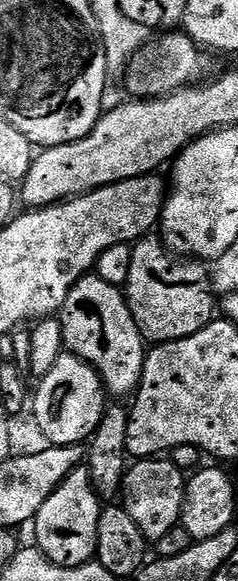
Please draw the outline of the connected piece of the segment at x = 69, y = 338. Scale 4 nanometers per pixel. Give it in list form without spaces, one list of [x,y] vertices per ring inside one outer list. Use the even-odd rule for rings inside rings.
[[[96,273],[85,275],[74,285],[71,293],[67,293],[67,301],[61,306],[59,318],[65,351],[91,363],[110,396],[132,396],[141,386],[147,343],[135,325],[135,317],[124,290],[107,285],[107,281],[103,281]]]

